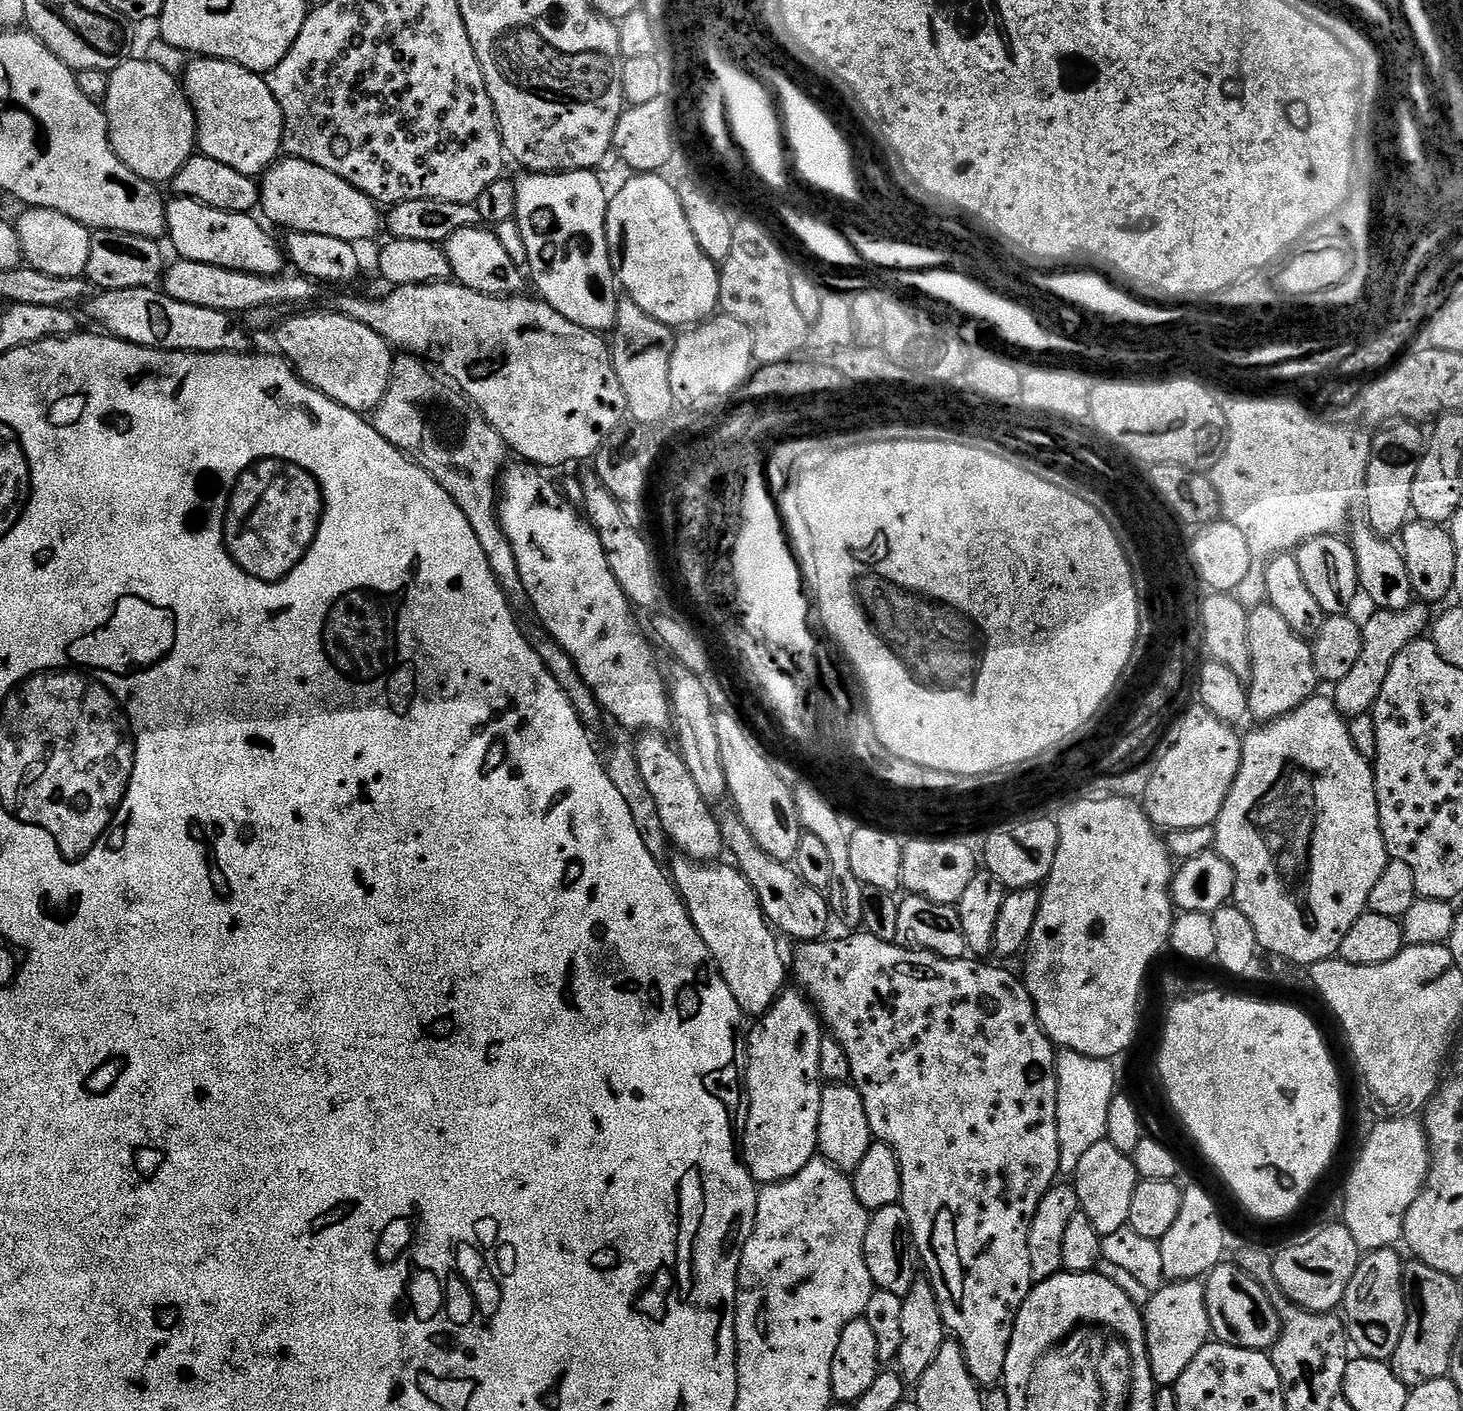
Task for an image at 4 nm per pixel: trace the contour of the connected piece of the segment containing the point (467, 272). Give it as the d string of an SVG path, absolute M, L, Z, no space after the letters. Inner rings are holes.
M477 226L466 230L454 230L443 245L446 258L450 258L450 270L455 283L466 286L478 294L487 296L514 296L525 291L526 276L520 273L516 256L506 254L502 242L498 242L495 231L488 226Z

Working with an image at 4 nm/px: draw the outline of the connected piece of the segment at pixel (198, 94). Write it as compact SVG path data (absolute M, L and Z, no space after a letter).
M196 58L191 62L182 83L196 112L199 151L230 170L238 170L238 174L256 178L267 172L284 147L282 106L270 94L267 79L229 60Z

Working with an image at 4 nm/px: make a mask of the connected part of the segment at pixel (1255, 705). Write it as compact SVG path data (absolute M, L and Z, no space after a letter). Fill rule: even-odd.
M1265 602L1263 604L1256 605L1248 613L1248 625L1250 626L1250 654L1252 655L1252 679L1247 685L1248 689L1248 711L1253 717L1257 716L1257 721L1271 722L1273 720L1279 720L1281 716L1285 716L1287 712L1293 712L1294 709L1300 704L1305 704L1310 697L1317 695L1318 677L1316 675L1316 667L1312 661L1312 646L1311 643L1305 637L1294 634L1294 630L1290 630L1290 625L1286 623L1282 618L1282 614L1278 614L1278 610L1274 610L1271 604Z

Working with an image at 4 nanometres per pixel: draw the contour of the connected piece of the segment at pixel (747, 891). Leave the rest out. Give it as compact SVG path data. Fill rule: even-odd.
M676 854L670 860L670 879L679 890L680 897L683 898L684 905L688 908L690 918L694 922L698 934L702 934L702 942L706 942L726 986L730 986L730 994L734 994L734 1002L738 1002L738 1006L749 1017L759 1018L772 1009L772 1004L785 991L786 960L784 964L784 956L780 953L780 944L776 941L777 933L764 915L763 906L759 902L759 896L755 892L754 886L747 881L737 867L728 862L724 863L703 864L699 860L690 859L689 856Z

